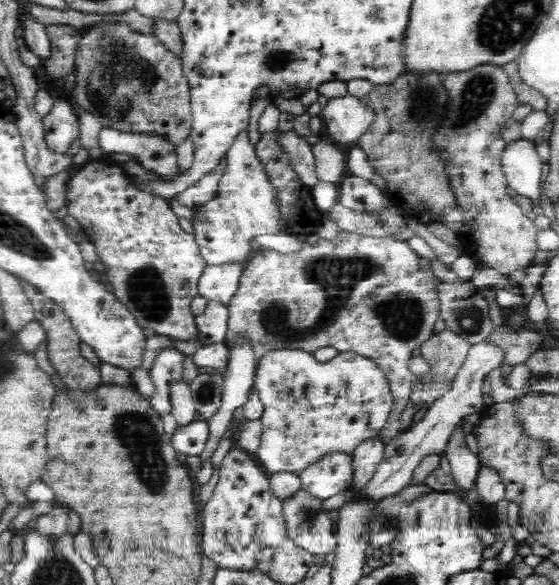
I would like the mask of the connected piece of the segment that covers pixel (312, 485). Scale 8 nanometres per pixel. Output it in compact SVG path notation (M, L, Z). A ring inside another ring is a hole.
M328 454L299 471L300 485L315 498L327 500L343 493L353 478L353 455Z

